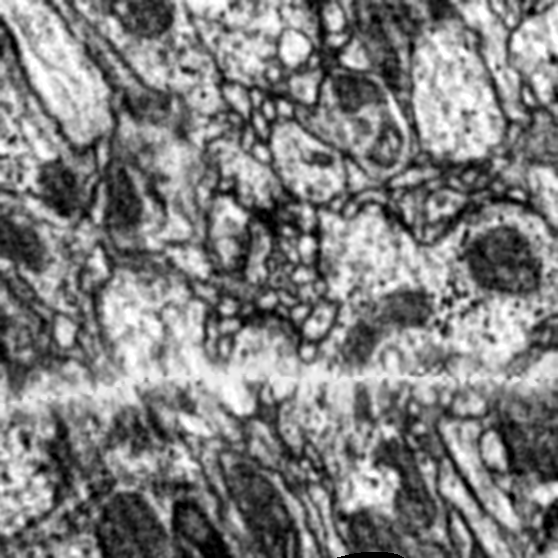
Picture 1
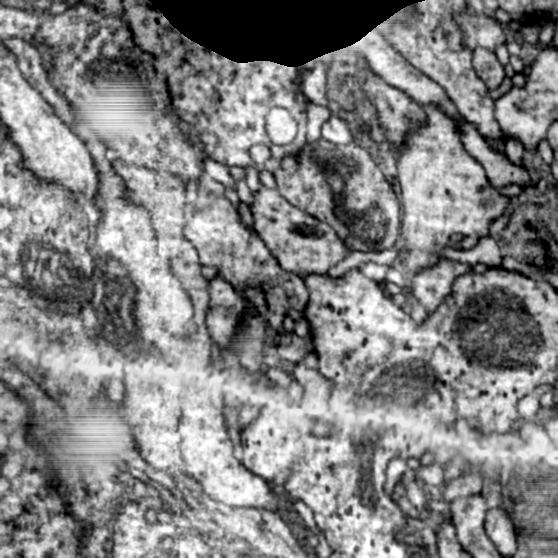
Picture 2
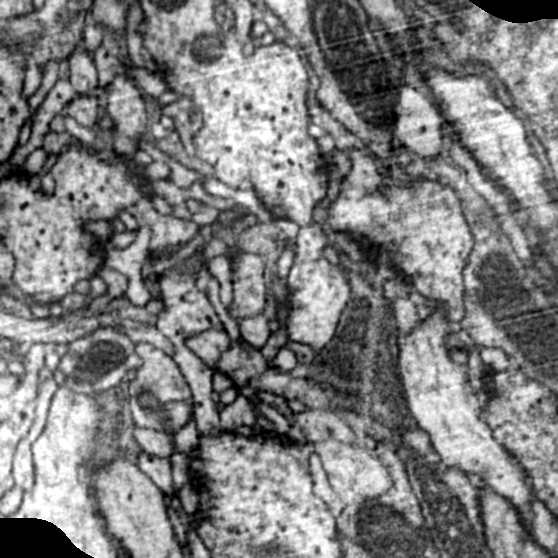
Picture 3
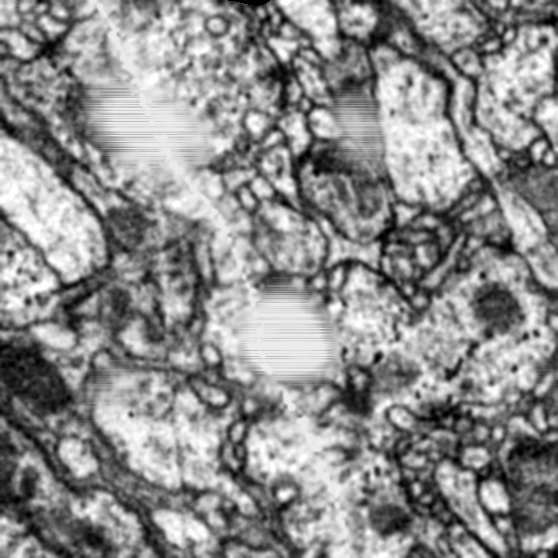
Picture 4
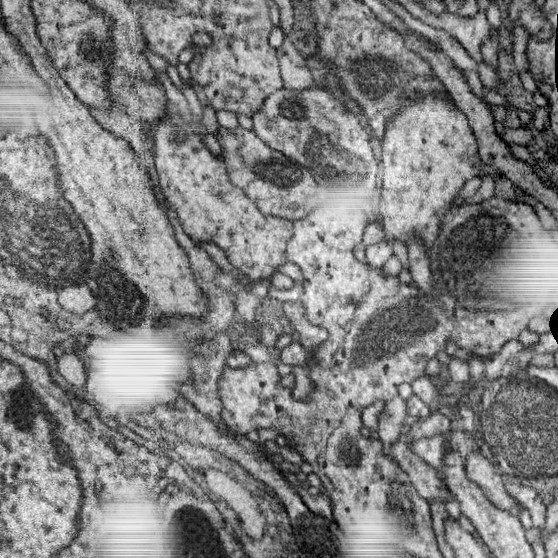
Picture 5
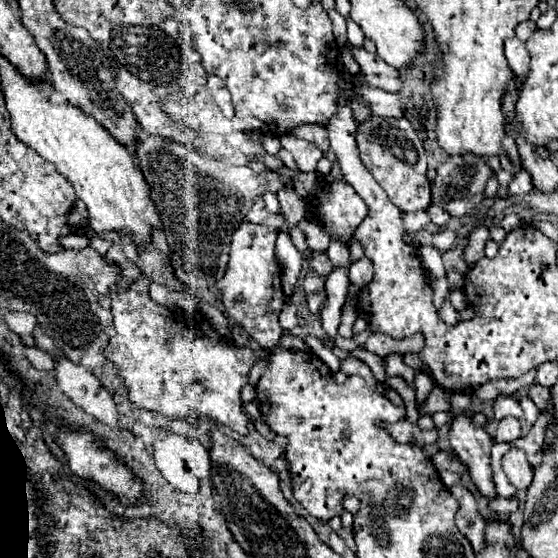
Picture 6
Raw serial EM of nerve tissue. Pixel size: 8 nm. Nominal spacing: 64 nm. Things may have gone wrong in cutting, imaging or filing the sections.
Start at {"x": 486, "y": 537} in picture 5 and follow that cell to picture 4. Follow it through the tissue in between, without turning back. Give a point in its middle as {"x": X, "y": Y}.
{"x": 458, "y": 487}

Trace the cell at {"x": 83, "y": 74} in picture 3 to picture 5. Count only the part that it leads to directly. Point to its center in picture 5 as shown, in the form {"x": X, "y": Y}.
{"x": 480, "y": 469}

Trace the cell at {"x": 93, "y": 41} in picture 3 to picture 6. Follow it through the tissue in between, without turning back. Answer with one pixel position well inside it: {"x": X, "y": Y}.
{"x": 500, "y": 506}

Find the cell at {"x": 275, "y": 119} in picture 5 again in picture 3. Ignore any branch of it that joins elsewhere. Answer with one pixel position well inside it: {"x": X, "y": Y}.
{"x": 160, "y": 399}

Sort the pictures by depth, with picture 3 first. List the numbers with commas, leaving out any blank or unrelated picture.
3, 6, 4, 1, 2, 5

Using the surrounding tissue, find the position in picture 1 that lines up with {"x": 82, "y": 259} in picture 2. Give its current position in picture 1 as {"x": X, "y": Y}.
{"x": 92, "y": 174}

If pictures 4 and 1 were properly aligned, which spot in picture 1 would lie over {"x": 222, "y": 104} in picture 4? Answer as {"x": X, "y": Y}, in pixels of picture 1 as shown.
{"x": 260, "y": 22}

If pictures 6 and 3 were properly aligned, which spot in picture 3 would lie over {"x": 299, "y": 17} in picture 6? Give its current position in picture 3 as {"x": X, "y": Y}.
{"x": 232, "y": 545}

